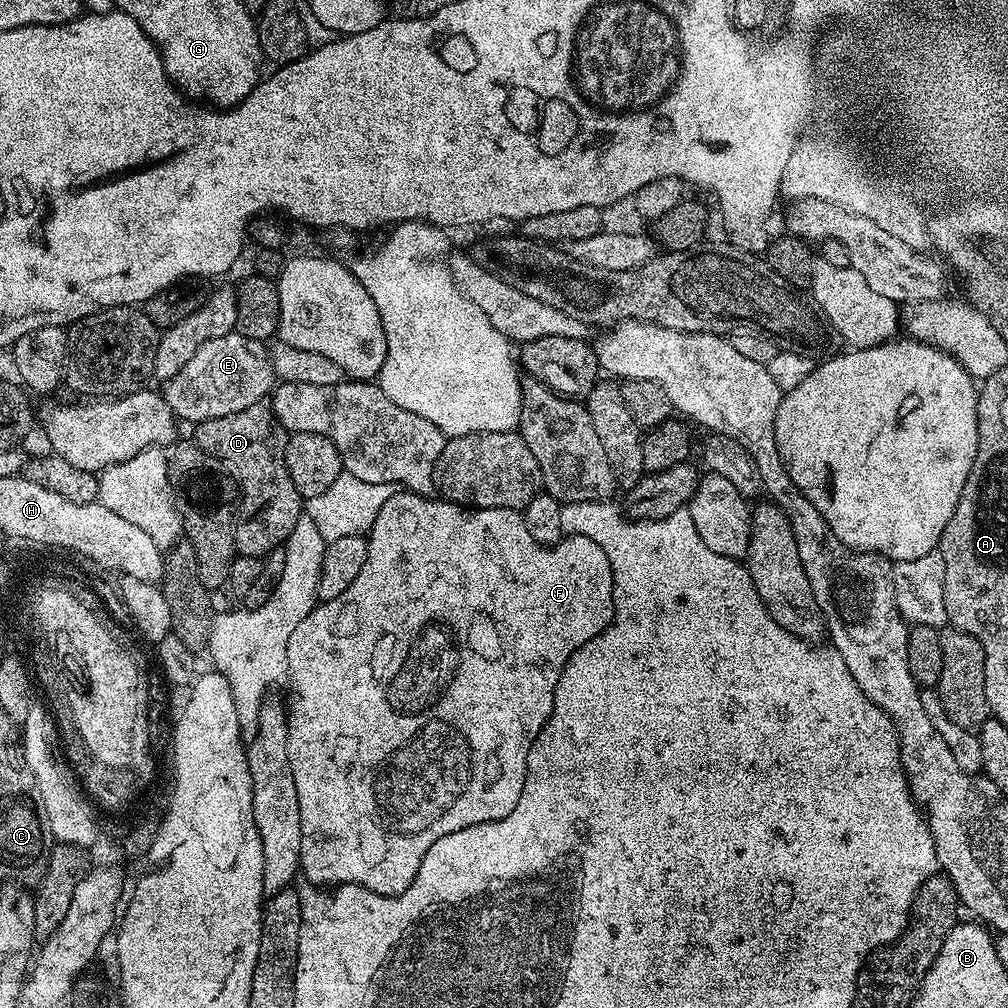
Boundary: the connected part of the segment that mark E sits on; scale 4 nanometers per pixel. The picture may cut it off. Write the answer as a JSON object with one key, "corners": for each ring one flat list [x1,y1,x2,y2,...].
{"corners":[[235,331,222,338,210,338,210,342,198,346,198,354,194,354,194,358,190,358,190,362,186,362,186,366,182,366,182,370,163,385,162,395,177,421,189,420,189,425,195,426,204,420,245,412,250,406,261,403,273,388,274,373,269,349,261,341,251,340]]}

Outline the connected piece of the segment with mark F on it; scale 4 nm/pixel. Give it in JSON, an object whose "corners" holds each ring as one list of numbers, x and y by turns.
{"corners":[[407,490,393,491,392,497,378,510,378,518,374,518,372,531,367,533,368,553,366,554,366,566,360,568,358,578,338,598,317,603,302,622,298,622,294,634,290,634,290,642,286,645,286,662,288,663,288,700,286,699,286,711,288,713,288,753,290,754,290,770,294,770,294,786,298,790,298,810,302,822,302,846,300,847,300,872,307,883,317,886,335,886,337,884,357,884,366,886,374,894,383,896,401,896,412,882,418,870,422,866,422,858,426,858,426,850,438,842,438,838,446,838,446,834,454,834,454,830,462,830,466,826,475,824,491,824,497,820,505,820,518,806,518,798,522,798,522,786,526,782,526,758,530,754,530,746,538,738,538,734,546,726,546,722,552,713,554,706,554,694,560,681,562,670,566,662,572,657,578,648,586,642,590,642,598,634,602,634,612,625,612,567,610,558,594,542,585,536,565,535,559,542,551,546,534,542,530,538,530,530,526,530,526,522,523,515,515,508,470,508,462,504,453,504,450,500,433,498,432,496,420,496,416,492]]}

